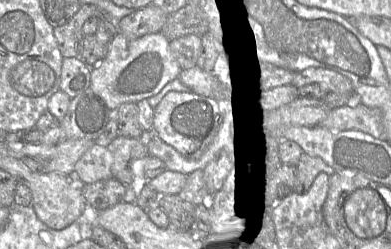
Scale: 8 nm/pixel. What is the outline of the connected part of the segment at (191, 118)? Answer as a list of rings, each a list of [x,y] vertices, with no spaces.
[[[168,92],[153,112],[152,131],[186,158],[198,159],[213,142],[222,120],[223,105],[193,92]]]

